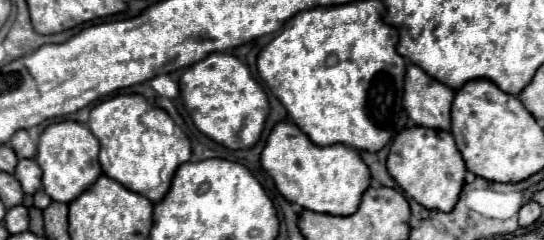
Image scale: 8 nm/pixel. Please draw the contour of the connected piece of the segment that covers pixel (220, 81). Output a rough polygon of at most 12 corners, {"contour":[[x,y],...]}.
{"contour":[[228,52],[186,68],[192,122],[236,150],[260,140],[268,98]]}

